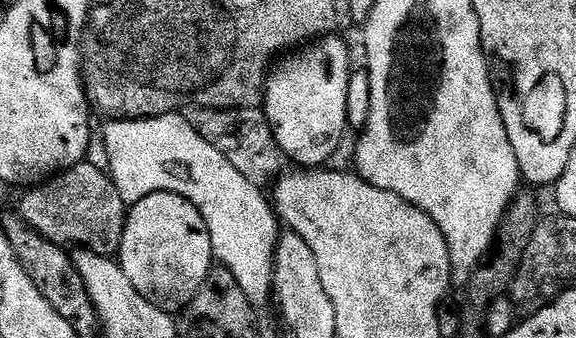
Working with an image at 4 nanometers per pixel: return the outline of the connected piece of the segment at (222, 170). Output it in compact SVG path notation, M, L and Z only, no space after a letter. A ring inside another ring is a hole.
M167 115L165 117L148 117L138 118L135 121L124 121L114 119L109 122L110 125L106 129L106 157L108 159L108 172L111 181L120 192L123 202L129 207L139 202L140 199L146 198L150 193L175 193L184 199L188 199L192 203L192 207L196 207L196 211L200 211L200 215L204 219L204 223L208 227L208 235L212 239L212 251L214 252L214 260L217 264L224 266L228 271L232 271L232 275L236 277L236 283L240 283L242 290L246 292L246 298L250 300L251 305L261 307L266 300L271 300L272 286L274 284L274 248L278 245L280 229L277 224L270 225L270 217L272 221L272 205L269 200L262 198L263 190L259 186L248 183L248 179L244 179L244 175L240 175L240 171L236 171L236 167L232 167L232 163L228 163L228 159L224 159L224 155L220 155L220 151L216 151L216 147L212 147L212 143L208 143L200 136L195 129L190 126L189 120L183 119L178 115Z

